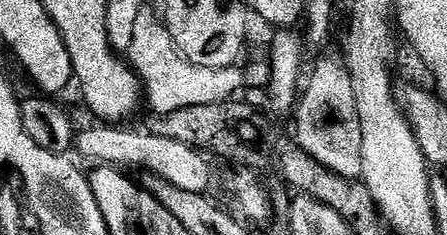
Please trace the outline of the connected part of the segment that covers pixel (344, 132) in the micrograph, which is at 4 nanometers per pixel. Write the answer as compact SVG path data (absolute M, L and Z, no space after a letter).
M323 58L315 71L306 79L305 89L294 107L294 141L317 164L331 170L337 176L359 180L361 168L361 120L357 116L357 100L353 96L353 80L346 65L335 58Z

